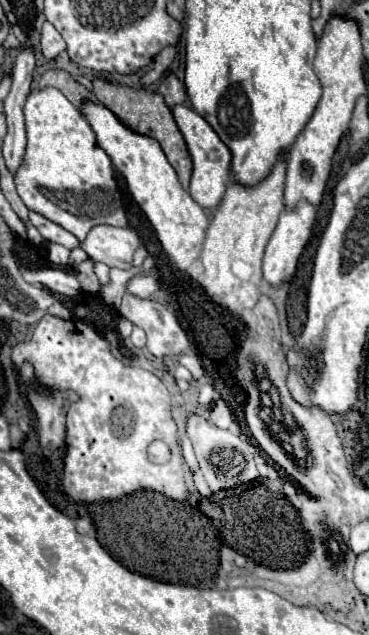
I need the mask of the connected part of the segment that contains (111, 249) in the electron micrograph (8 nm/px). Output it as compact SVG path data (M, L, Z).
M95 225L91 233L87 233L85 241L79 247L93 259L101 261L107 267L129 269L133 261L133 253L139 249L141 241L133 229L121 229L111 225Z

